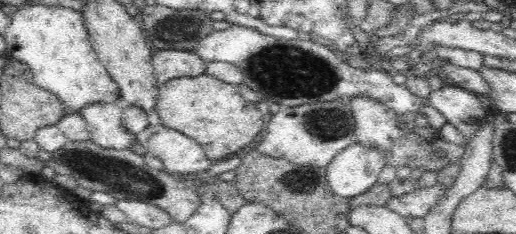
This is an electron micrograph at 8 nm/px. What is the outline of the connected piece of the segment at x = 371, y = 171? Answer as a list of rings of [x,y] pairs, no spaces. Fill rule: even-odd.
[[[351,143],[326,168],[328,188],[348,200],[360,196],[377,183],[385,165],[379,150]]]

